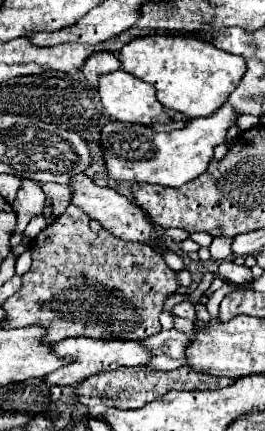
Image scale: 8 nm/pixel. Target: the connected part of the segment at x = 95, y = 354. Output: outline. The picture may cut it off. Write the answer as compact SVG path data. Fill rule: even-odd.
M66 338L56 344L52 344L52 352L60 358L72 358L72 362L64 364L56 372L48 374L44 380L48 384L58 384L58 386L72 386L88 376L94 376L98 372L114 370L118 366L144 366L150 360L150 354L140 342L92 342L92 338Z

